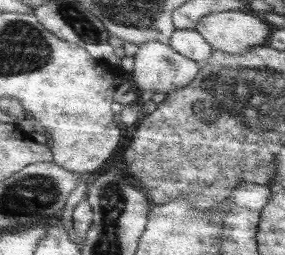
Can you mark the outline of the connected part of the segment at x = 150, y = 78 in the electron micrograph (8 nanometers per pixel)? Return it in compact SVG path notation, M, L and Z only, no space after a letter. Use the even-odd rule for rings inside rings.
M143 43L135 55L135 69L131 73L137 93L173 93L189 87L201 73L203 65L181 55L171 45Z

